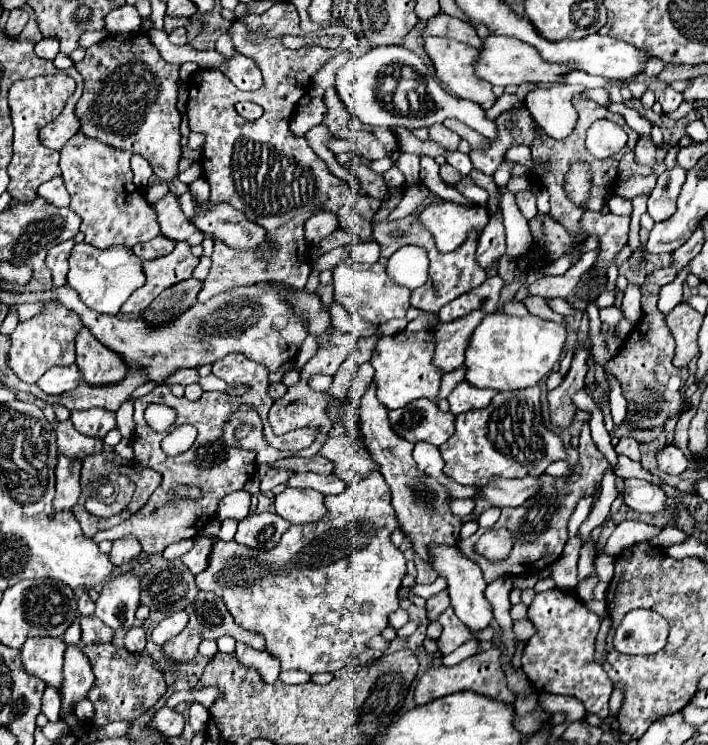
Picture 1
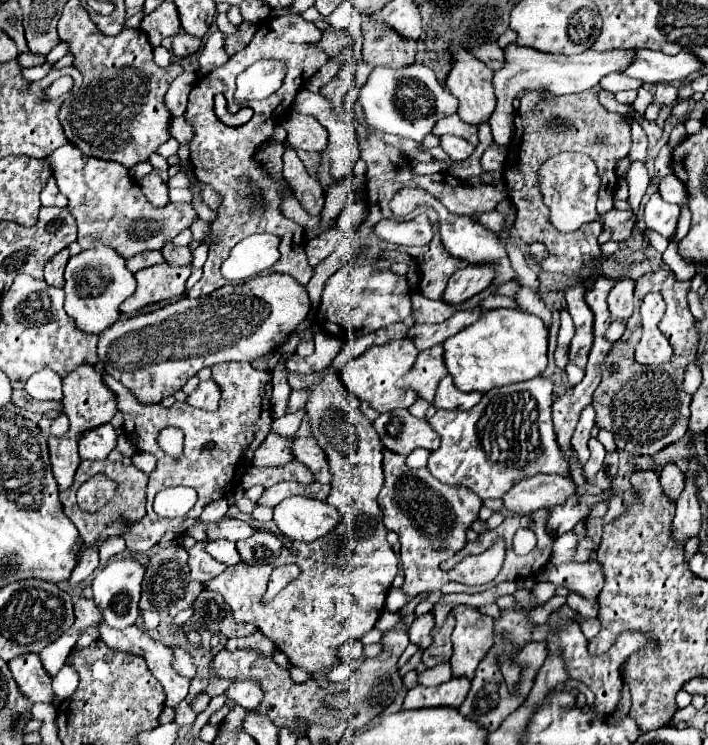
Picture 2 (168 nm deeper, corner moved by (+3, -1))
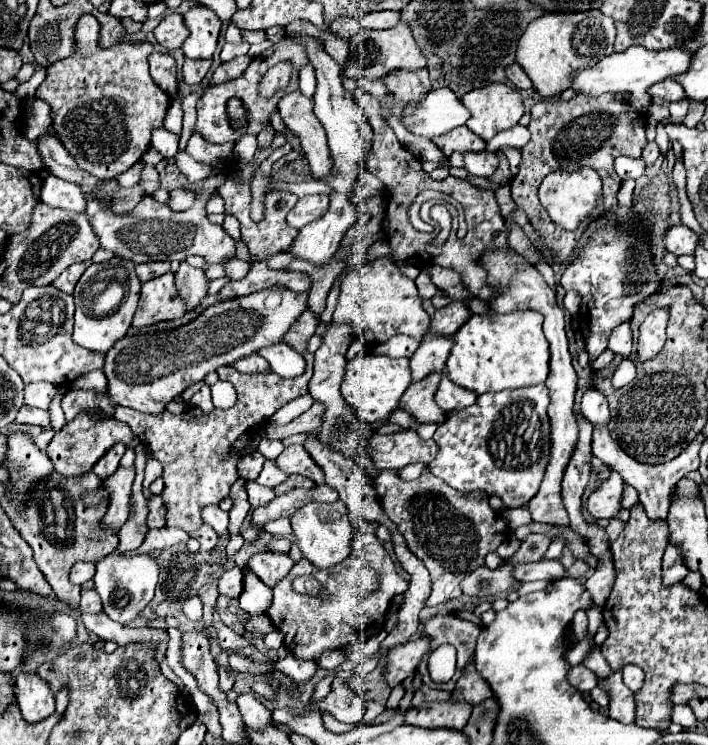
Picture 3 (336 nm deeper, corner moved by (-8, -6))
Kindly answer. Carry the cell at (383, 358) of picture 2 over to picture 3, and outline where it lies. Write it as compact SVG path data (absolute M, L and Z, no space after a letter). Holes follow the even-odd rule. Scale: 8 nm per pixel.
M361 353L347 363L345 379L341 383L341 395L351 407L355 407L361 421L377 423L387 419L393 411L399 409L399 399L403 397L403 391L409 385L411 385L411 367L407 357L389 359L385 355Z

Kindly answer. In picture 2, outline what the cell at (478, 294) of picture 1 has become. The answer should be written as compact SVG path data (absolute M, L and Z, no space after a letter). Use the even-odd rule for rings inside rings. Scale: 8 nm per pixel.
M476 308L476 310L464 310L464 312L454 312L448 320L444 320L442 324L412 324L408 330L408 340L420 350L430 350L432 346L442 344L446 338L450 338L452 334L456 334L460 328L466 328L468 324L474 322L474 318L478 318L484 310Z

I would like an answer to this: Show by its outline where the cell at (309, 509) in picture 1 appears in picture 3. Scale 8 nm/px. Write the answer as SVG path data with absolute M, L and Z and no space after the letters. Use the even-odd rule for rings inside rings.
M341 501L335 503L307 503L303 505L293 517L291 517L291 527L297 539L297 545L303 553L305 559L309 559L317 567L331 567L341 563L349 555L351 547L351 537L353 537L353 525L349 519L347 505Z

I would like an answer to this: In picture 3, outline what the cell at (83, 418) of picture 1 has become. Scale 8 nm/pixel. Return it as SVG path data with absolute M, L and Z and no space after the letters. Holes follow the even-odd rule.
M117 443L115 447L111 447L111 451L107 451L107 455L103 455L103 457L95 463L93 473L97 473L101 479L107 479L109 475L113 475L113 473L117 471L117 467L119 467L119 461L121 461L125 449L127 449L127 447L125 447L123 443Z

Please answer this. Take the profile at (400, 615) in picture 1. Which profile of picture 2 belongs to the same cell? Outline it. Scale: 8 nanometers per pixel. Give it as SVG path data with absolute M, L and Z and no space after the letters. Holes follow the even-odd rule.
M384 610L384 612L382 612L382 616L378 618L376 626L384 632L384 630L388 630L388 626L394 626L394 624L396 624L396 620L400 620L400 614L394 614L394 612Z

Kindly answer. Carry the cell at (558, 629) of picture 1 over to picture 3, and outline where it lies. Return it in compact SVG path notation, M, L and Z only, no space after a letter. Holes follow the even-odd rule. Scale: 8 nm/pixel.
M611 671L607 677L599 677L597 685L609 693L609 717L621 723L635 721L635 695L623 683L621 671Z

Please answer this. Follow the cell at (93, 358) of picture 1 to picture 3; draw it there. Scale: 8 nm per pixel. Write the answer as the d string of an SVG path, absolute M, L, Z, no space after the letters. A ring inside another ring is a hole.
M77 415L59 433L55 433L53 441L47 445L47 455L53 461L53 467L57 473L61 473L65 477L75 477L75 475L83 475L83 473L91 471L91 467L115 443L123 441L123 443L127 443L127 447L131 447L129 443L133 439L135 439L135 435L131 435L131 429L127 427L127 423L117 421L115 417L95 419L95 415Z

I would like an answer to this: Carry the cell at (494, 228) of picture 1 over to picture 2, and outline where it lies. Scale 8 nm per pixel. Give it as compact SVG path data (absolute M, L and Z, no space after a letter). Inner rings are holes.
M466 266L452 274L442 300L446 304L462 304L486 290L492 282L492 266Z

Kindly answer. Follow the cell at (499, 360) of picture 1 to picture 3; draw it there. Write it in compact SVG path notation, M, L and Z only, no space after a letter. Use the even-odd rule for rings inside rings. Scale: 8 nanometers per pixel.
M515 311L507 315L473 315L457 333L455 345L445 365L447 377L477 395L545 383L549 375L549 343L543 335L543 317L535 311Z

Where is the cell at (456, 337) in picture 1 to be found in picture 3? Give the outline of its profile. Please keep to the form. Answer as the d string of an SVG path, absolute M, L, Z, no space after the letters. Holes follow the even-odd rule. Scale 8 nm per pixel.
M435 371L435 375L427 375L427 379L411 383L401 399L401 409L415 415L419 423L443 423L445 413L435 403L435 387L441 377L443 373Z

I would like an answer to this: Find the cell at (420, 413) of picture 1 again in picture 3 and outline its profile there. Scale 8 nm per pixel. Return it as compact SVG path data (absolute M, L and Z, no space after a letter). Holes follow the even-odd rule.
M405 429L391 435L375 433L371 437L369 457L379 469L403 469L409 463L431 463L437 451L433 439L425 441L415 429Z

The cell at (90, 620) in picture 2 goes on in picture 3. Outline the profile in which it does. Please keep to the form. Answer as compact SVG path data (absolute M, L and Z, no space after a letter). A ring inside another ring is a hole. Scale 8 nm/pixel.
M81 591L81 603L79 603L79 609L81 613L101 613L103 611L103 605L101 605L101 599L99 599L99 593L97 591Z

